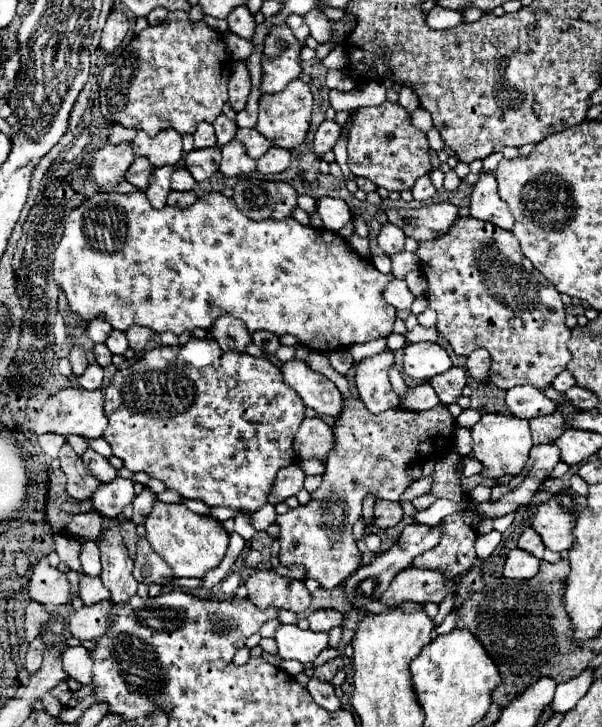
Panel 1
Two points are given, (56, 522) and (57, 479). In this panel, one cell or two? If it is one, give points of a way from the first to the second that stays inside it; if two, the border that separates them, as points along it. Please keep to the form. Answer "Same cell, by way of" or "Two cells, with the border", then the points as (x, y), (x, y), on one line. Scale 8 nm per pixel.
Same cell, by way of (53, 501)

